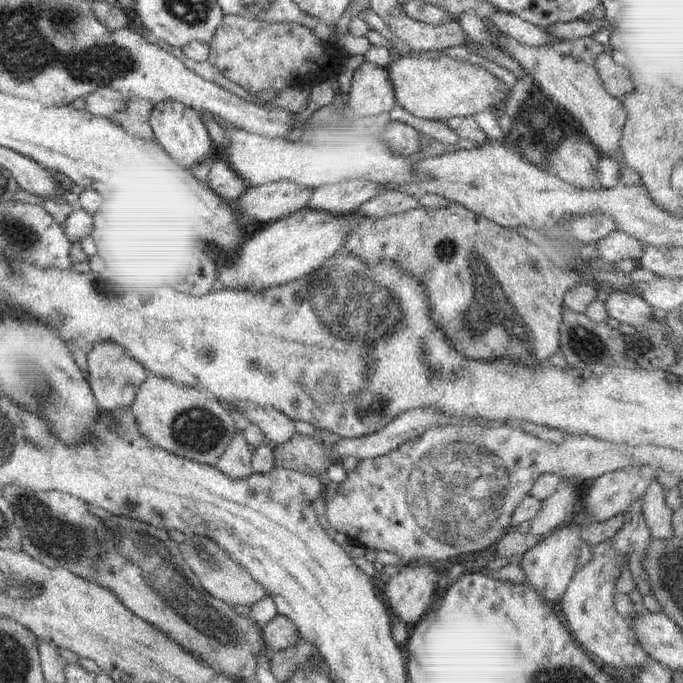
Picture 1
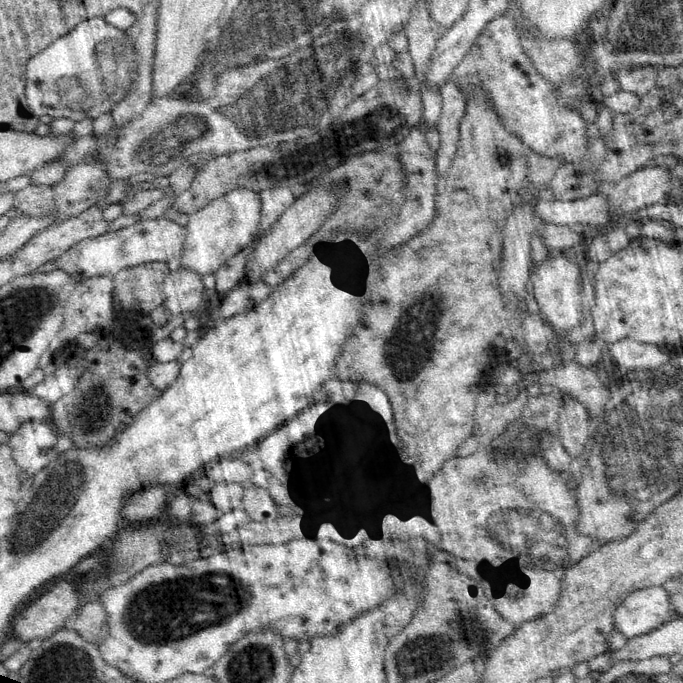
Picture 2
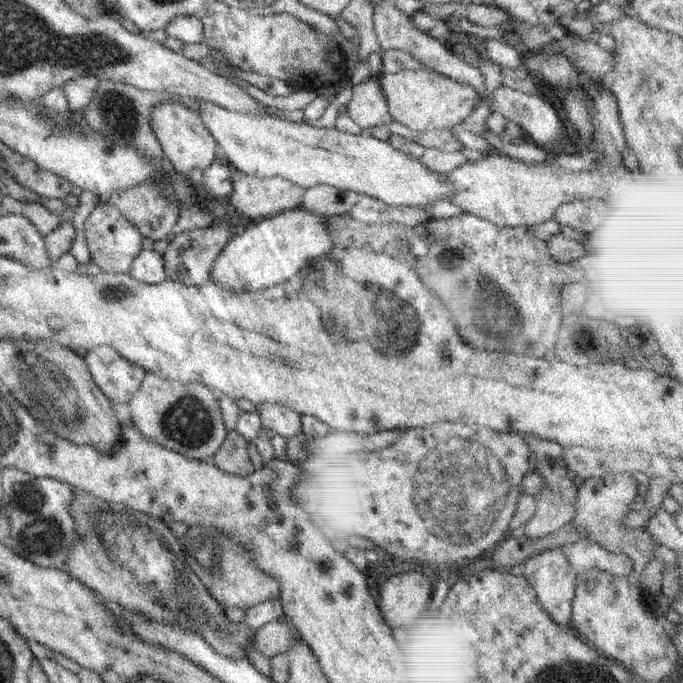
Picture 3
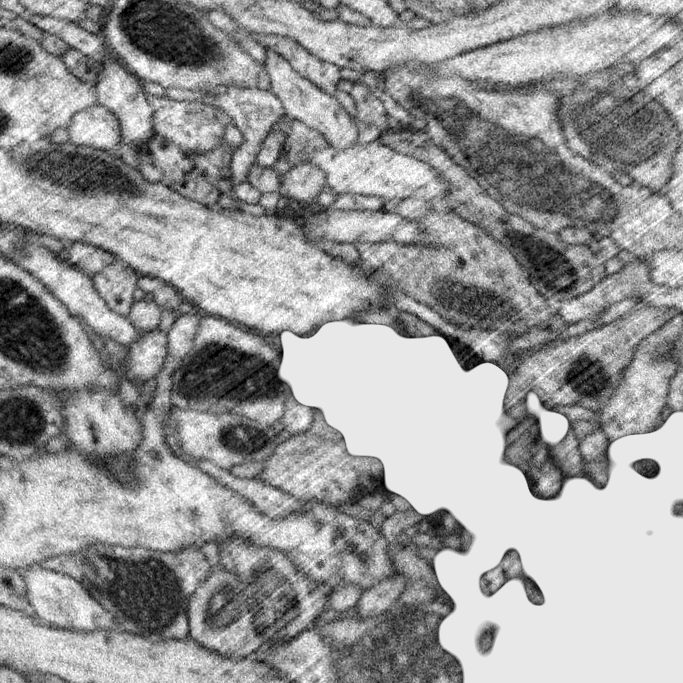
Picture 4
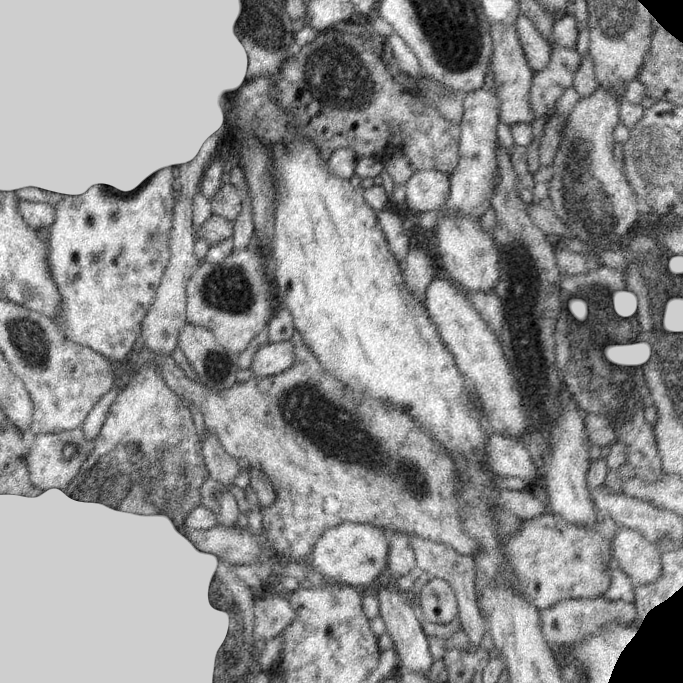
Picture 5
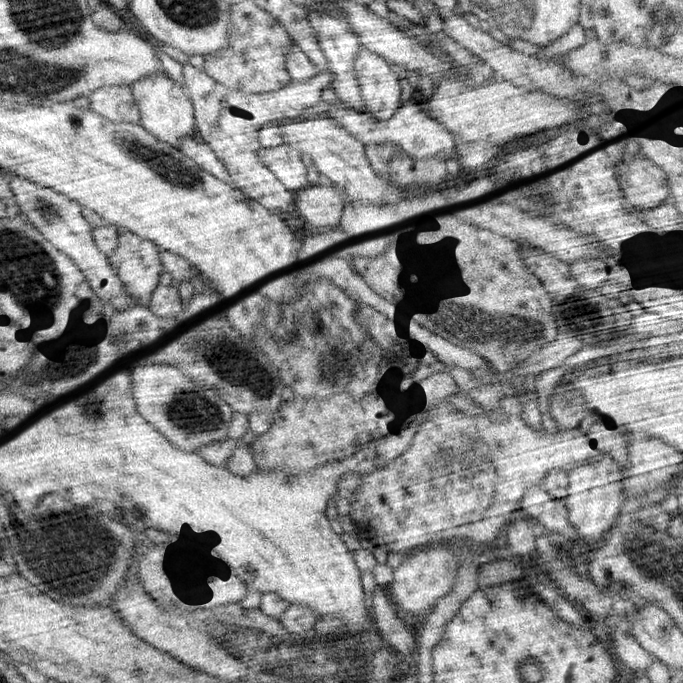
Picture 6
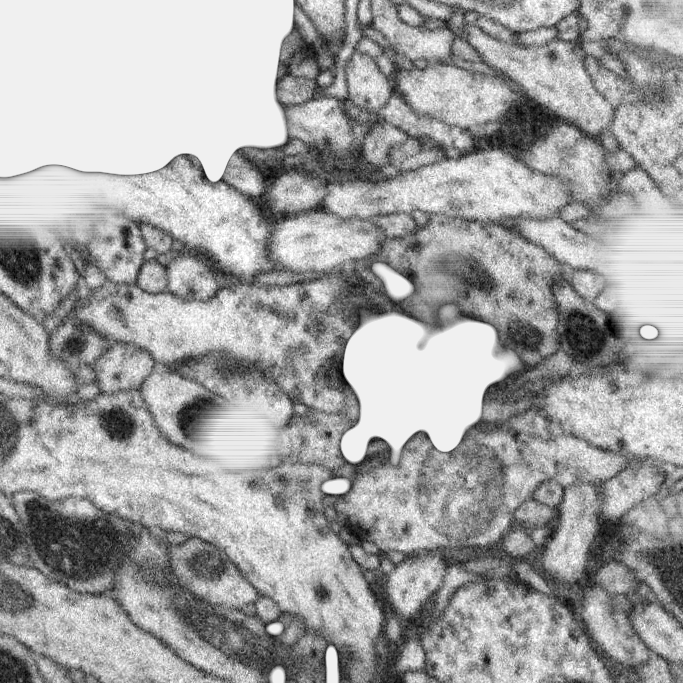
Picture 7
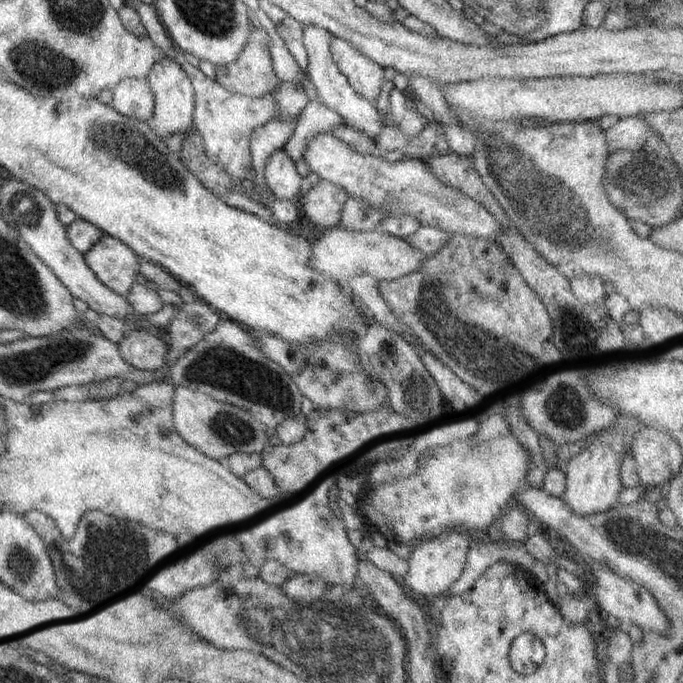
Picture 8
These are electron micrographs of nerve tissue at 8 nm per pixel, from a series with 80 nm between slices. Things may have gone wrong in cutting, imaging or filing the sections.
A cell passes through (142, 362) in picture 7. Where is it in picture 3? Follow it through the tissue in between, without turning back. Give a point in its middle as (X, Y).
(119, 379)

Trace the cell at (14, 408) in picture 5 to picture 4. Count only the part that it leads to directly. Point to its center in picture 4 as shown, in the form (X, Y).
(55, 599)

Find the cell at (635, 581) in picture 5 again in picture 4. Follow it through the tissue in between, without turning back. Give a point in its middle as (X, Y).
(676, 269)

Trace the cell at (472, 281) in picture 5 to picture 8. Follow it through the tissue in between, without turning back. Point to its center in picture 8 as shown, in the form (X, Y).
(407, 186)

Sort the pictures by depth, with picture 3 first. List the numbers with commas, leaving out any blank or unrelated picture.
3, 1, 7, 6, 8, 4, 2, 5

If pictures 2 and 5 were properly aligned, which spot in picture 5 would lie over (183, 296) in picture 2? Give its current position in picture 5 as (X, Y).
(412, 191)

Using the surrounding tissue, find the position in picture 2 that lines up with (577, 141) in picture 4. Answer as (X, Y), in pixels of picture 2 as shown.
(280, 45)

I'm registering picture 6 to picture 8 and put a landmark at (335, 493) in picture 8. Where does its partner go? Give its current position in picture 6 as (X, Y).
(335, 508)

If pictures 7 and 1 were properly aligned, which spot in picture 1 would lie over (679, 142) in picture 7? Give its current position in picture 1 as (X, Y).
(682, 148)

